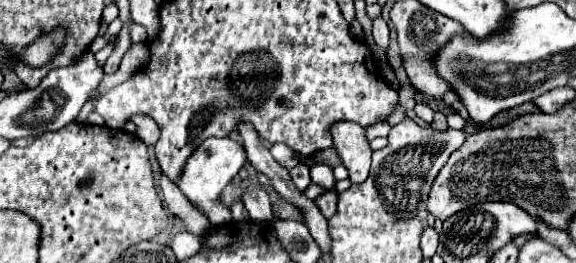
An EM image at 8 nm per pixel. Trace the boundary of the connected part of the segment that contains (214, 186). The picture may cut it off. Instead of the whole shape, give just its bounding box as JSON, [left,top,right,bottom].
[175,138,247,226]

